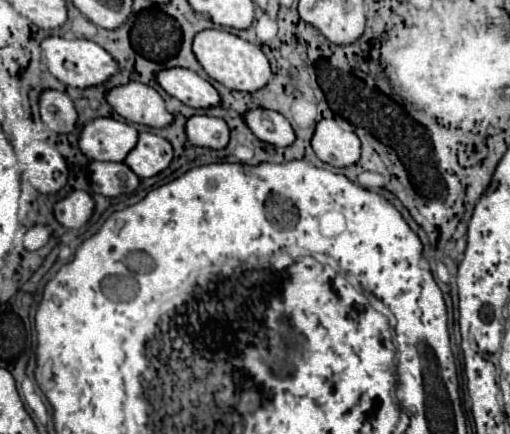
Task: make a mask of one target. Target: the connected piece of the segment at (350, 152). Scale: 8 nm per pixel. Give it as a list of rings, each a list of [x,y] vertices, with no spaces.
[[[320,120],[310,140],[316,156],[336,168],[356,164],[360,160],[360,140],[354,132],[342,130],[336,120]]]

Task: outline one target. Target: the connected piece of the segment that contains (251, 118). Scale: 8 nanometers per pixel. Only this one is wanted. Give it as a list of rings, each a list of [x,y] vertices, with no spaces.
[[[254,108],[254,110],[244,112],[242,118],[246,126],[252,130],[252,134],[260,138],[262,142],[268,142],[274,146],[290,146],[296,138],[290,122],[280,112]]]

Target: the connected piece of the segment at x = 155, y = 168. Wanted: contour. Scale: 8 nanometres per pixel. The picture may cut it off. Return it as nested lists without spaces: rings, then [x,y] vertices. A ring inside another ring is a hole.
[[[140,132],[134,150],[130,150],[130,154],[124,160],[124,164],[130,166],[132,172],[140,178],[150,178],[162,172],[164,168],[170,166],[170,162],[172,162],[170,142],[152,132]]]

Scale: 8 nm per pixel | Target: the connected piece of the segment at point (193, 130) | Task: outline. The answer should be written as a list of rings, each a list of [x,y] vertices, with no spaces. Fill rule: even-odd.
[[[196,114],[186,120],[186,136],[194,146],[224,148],[230,138],[230,130],[222,118]]]

